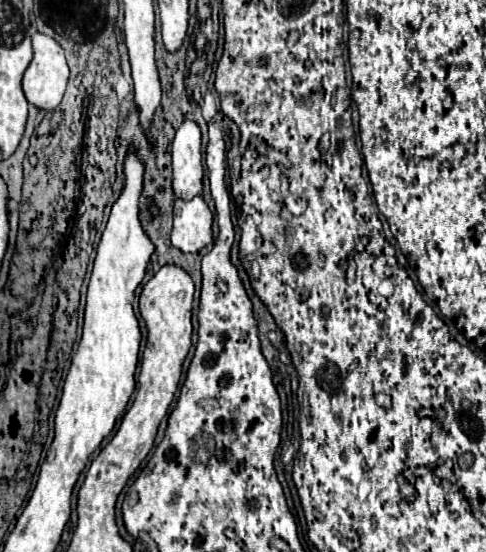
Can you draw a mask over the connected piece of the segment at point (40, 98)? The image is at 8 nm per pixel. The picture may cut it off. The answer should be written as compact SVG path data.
M43 33L33 35L33 53L35 53L33 61L29 63L29 67L23 75L23 93L25 93L27 101L33 103L37 109L51 111L61 103L65 85L69 79L69 67L65 61L65 53L63 53L63 47L55 39L47 37Z

